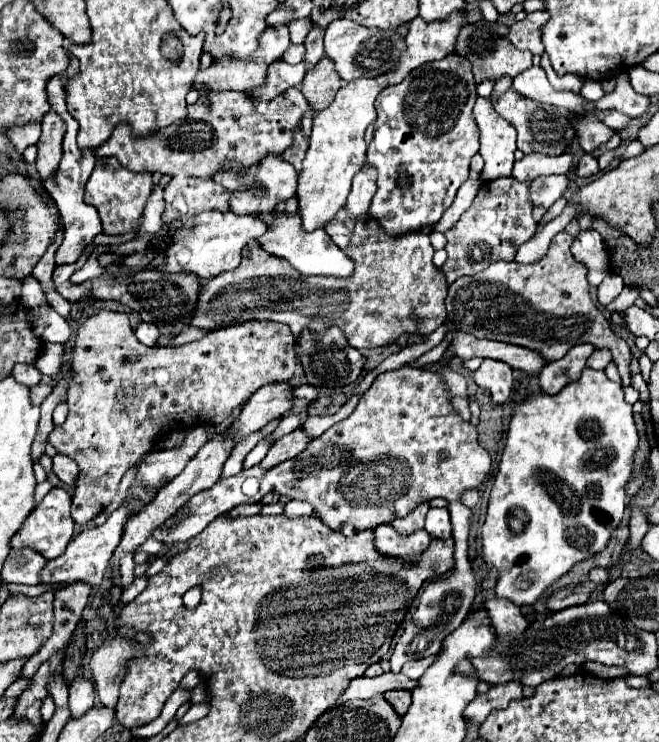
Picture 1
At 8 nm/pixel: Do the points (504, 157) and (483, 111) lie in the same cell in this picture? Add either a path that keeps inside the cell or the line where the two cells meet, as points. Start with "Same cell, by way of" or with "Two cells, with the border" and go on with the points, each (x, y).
Same cell, by way of (491, 134)

